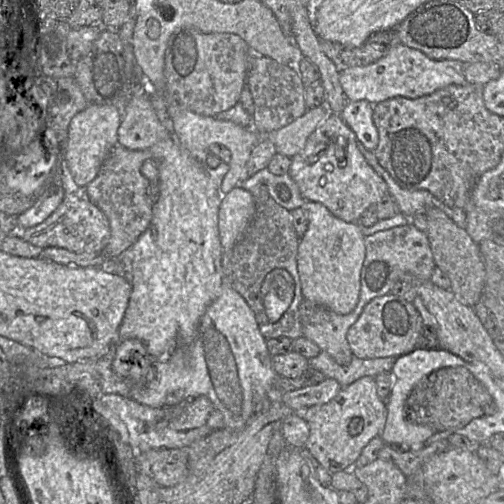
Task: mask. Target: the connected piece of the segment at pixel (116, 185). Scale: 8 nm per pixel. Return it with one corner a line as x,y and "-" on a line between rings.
115,146
104,159
97,176
86,186
90,200
106,215
110,226
107,245
97,252
73,252
50,246
42,250
41,258
74,267
101,267
112,258
117,258
130,248
148,227
153,215
153,199
148,195
149,180
143,175
141,166
152,158
148,149
132,150

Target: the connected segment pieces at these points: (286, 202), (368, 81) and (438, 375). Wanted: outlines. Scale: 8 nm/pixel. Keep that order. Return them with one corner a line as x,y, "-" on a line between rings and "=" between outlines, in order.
264,168
240,183
240,186
248,190
255,201
259,198
273,198
279,205
292,211
302,207
306,201
289,173
282,175
272,174
268,168
=
398,41
392,44
380,59
371,64
344,67
340,71
340,84
348,101
364,100
377,104
395,97
416,99
448,85
465,84
465,65
457,60
431,59
421,51
=
461,366
443,367
424,377
408,394
403,407
407,422
427,425
436,431
462,427
476,418
493,415
496,411
496,402
486,386

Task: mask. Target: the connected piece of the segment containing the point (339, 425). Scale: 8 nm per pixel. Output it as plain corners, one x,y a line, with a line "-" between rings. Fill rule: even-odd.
362,377
342,387
328,402
311,406
301,415
309,427
309,436
303,448
329,473
334,474
350,471
367,443
380,436
387,419
387,409
377,395
374,377

